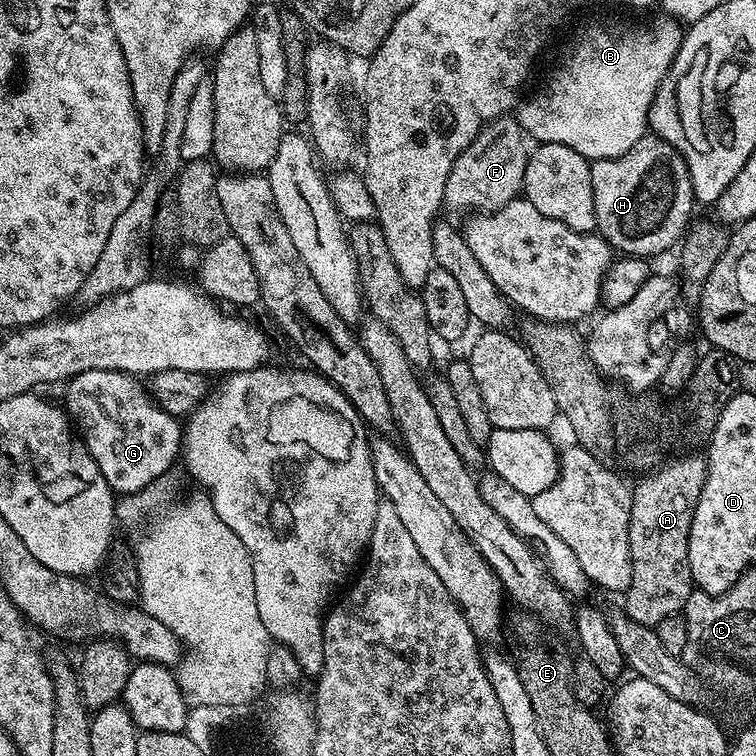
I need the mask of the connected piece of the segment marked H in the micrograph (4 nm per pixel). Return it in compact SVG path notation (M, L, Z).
M646 134L626 154L613 160L593 160L591 166L596 232L603 236L605 242L612 245L617 253L653 258L652 256L658 255L659 252L666 251L672 243L675 245L685 235L693 219L691 216L694 197L688 167L674 146L670 146L655 134Z

